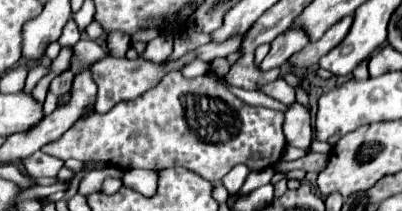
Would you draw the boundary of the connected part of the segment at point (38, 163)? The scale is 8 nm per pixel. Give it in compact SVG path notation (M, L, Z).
M36 151L36 153L28 155L28 157L24 157L22 163L24 163L26 173L30 177L34 177L34 179L38 179L38 177L56 177L58 171L64 165L64 161L60 161L56 157L50 157L50 155L42 153L42 151Z

